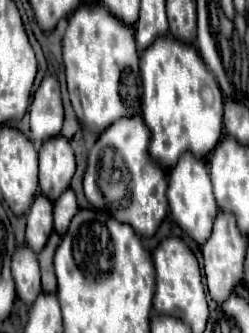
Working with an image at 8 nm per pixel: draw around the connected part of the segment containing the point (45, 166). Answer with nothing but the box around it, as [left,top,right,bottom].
[40,136,74,202]

